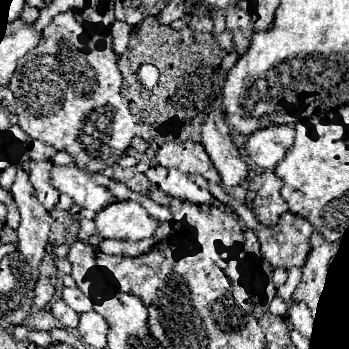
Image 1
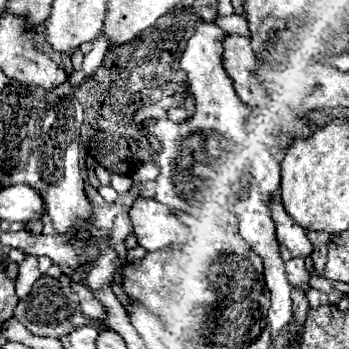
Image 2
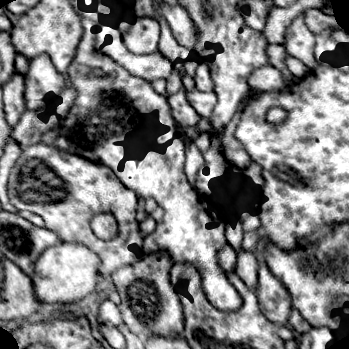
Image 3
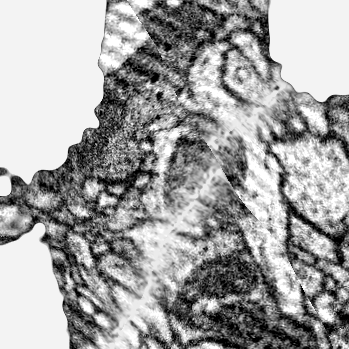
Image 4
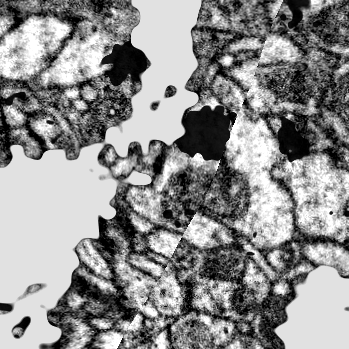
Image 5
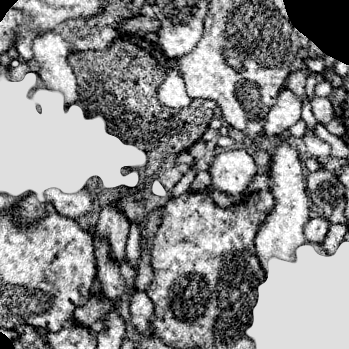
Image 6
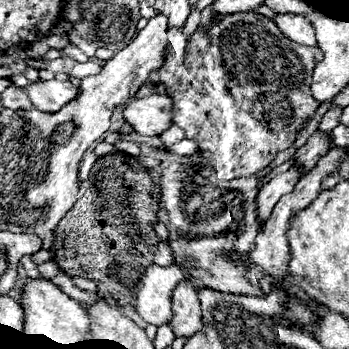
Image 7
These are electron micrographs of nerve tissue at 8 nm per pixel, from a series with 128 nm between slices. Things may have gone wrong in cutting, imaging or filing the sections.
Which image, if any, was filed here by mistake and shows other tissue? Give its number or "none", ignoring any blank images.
3

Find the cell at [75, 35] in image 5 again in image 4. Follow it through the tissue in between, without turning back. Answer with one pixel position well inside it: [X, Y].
[128, 25]

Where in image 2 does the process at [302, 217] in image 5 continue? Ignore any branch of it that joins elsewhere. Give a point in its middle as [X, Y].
[319, 182]

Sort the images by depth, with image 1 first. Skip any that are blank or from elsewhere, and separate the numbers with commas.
1, 6, 7, 2, 4, 5

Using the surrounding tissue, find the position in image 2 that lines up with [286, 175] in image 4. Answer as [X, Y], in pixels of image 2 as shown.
[286, 196]

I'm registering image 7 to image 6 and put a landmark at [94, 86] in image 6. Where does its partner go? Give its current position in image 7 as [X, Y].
[129, 268]

